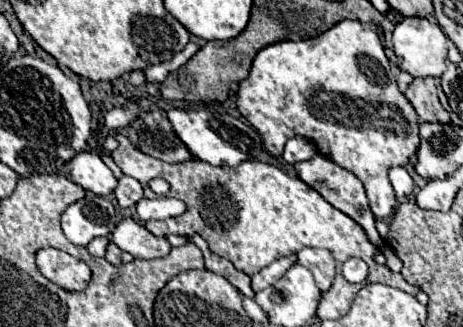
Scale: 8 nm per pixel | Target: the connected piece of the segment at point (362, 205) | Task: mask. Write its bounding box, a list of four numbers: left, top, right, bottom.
[296,155,382,247]

